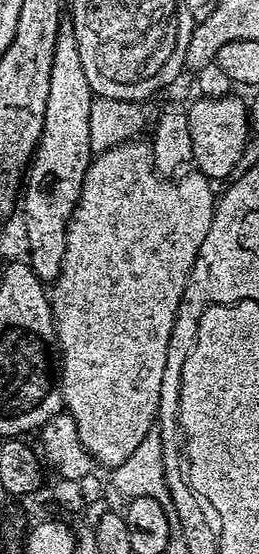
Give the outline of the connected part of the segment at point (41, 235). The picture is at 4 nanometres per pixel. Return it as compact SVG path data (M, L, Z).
M60 18L53 67L49 69L49 101L45 101L45 121L39 145L31 156L21 188L21 226L29 239L25 259L45 285L54 283L61 273L67 226L81 197L81 185L93 158L89 137L92 102L93 92L89 77L85 77L85 65L81 65L81 49L77 49L75 26L70 18Z

